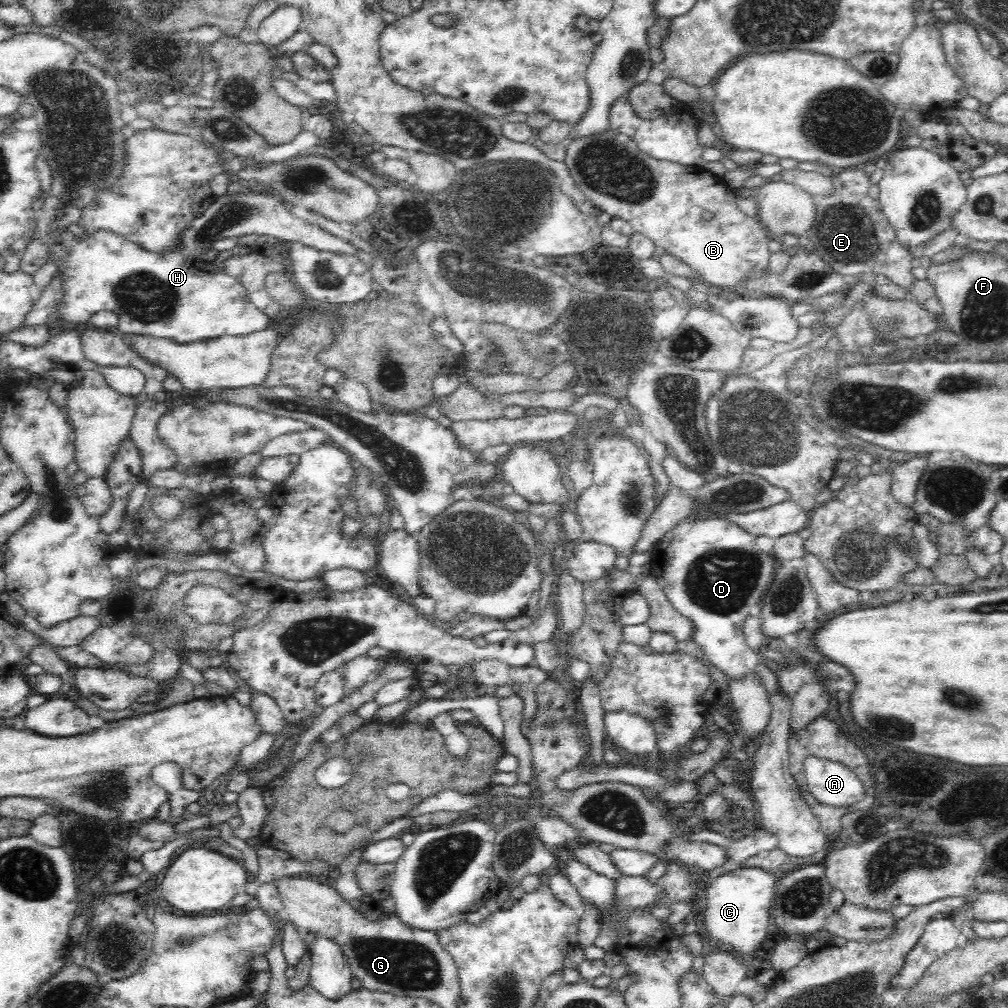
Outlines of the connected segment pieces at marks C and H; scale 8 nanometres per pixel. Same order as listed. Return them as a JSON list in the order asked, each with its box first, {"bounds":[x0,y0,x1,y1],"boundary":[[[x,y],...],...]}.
[{"bounds":[701,868,777,956],"boundary":[[[739,868],[731,873],[718,875],[704,890],[701,914],[709,944],[728,949],[738,956],[752,956],[768,938],[771,912],[775,901],[777,878],[772,870]]]},{"bounds":[47,230,273,345],"boundary":[[[52,230],[52,239],[54,239],[54,246],[48,252],[47,262],[56,264],[58,267],[58,275],[62,277],[62,299],[57,305],[52,318],[58,318],[61,323],[67,322],[70,324],[90,324],[90,318],[94,314],[100,312],[114,312],[120,318],[120,326],[118,333],[122,335],[147,335],[153,338],[166,338],[178,345],[186,345],[194,342],[209,341],[212,338],[219,337],[240,337],[247,336],[265,329],[269,329],[273,320],[263,314],[252,302],[248,299],[244,287],[238,282],[238,279],[232,278],[224,271],[212,270],[204,267],[190,252],[175,253],[151,253],[150,251],[142,249],[141,246],[135,245],[122,237],[118,237],[116,233],[110,231],[98,231],[92,237],[86,240],[78,241],[75,236],[68,230]]]}]

